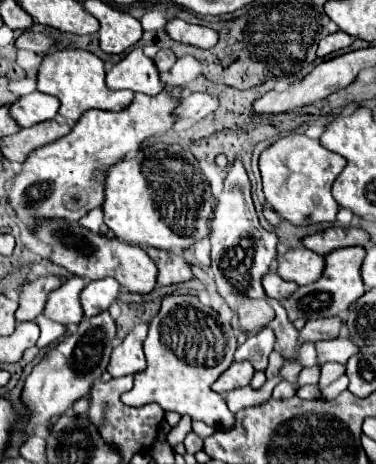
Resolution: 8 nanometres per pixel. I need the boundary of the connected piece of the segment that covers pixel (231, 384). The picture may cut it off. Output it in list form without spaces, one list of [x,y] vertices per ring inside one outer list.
[[[234,361],[234,363],[218,377],[218,381],[212,385],[212,391],[220,393],[220,395],[226,395],[226,393],[232,391],[232,389],[250,385],[252,375],[254,375],[254,367],[252,367],[248,361],[242,361],[242,363]]]

